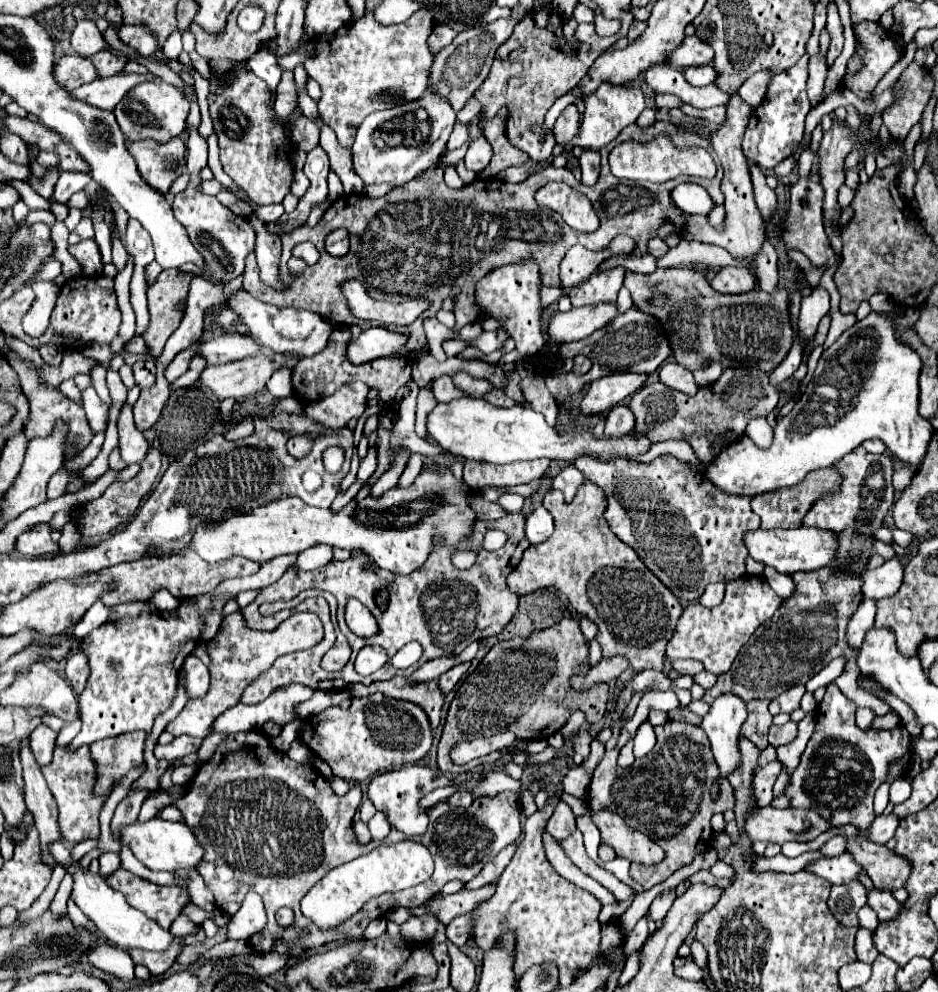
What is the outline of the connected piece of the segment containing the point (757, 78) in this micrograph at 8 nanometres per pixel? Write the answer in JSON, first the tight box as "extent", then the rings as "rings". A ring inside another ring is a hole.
{"extent":[740,72,772,106],"rings":[[[756,72],[754,76],[750,76],[742,86],[740,86],[740,96],[746,98],[746,102],[750,102],[752,106],[758,106],[760,104],[760,98],[764,98],[766,94],[766,88],[770,84],[772,76],[770,72]]]}

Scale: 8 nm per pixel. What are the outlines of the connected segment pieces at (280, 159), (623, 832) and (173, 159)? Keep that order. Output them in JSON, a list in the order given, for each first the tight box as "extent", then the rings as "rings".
[{"extent":[210,70,302,204],"rings":[[[238,70],[230,84],[218,86],[218,80],[212,78],[210,82],[210,116],[214,122],[214,130],[218,134],[220,142],[220,162],[224,172],[252,198],[256,204],[280,204],[290,192],[292,184],[292,142],[290,142],[290,130],[294,120],[302,114],[302,110],[296,106],[294,112],[288,118],[276,118],[276,112],[270,104],[270,88],[266,86],[264,80],[256,78],[250,70]]]},{"extent":[588,812,664,864],"rings":[[[588,812],[596,826],[600,828],[602,842],[612,846],[618,856],[640,864],[658,864],[664,860],[664,850],[652,842],[642,832],[636,832],[624,824],[624,820],[614,812]]]},{"extent":[126,136,186,194],"rings":[[[180,136],[164,144],[148,138],[138,142],[126,142],[126,148],[136,160],[142,180],[160,194],[168,194],[172,182],[186,170],[186,146]]]}]

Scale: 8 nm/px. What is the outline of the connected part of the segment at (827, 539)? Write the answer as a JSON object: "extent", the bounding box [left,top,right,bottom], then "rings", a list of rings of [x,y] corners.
{"extent":[744,528,836,574],"rings":[[[772,528],[772,530],[754,530],[744,534],[744,546],[748,548],[748,554],[766,564],[776,568],[778,572],[784,574],[794,574],[794,572],[808,572],[808,570],[818,570],[836,556],[836,538],[830,532],[820,532],[818,528],[796,528],[796,530],[784,530],[784,528]]]}

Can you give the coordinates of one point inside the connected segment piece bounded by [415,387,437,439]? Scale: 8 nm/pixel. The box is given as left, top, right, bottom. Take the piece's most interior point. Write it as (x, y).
(425, 400)

